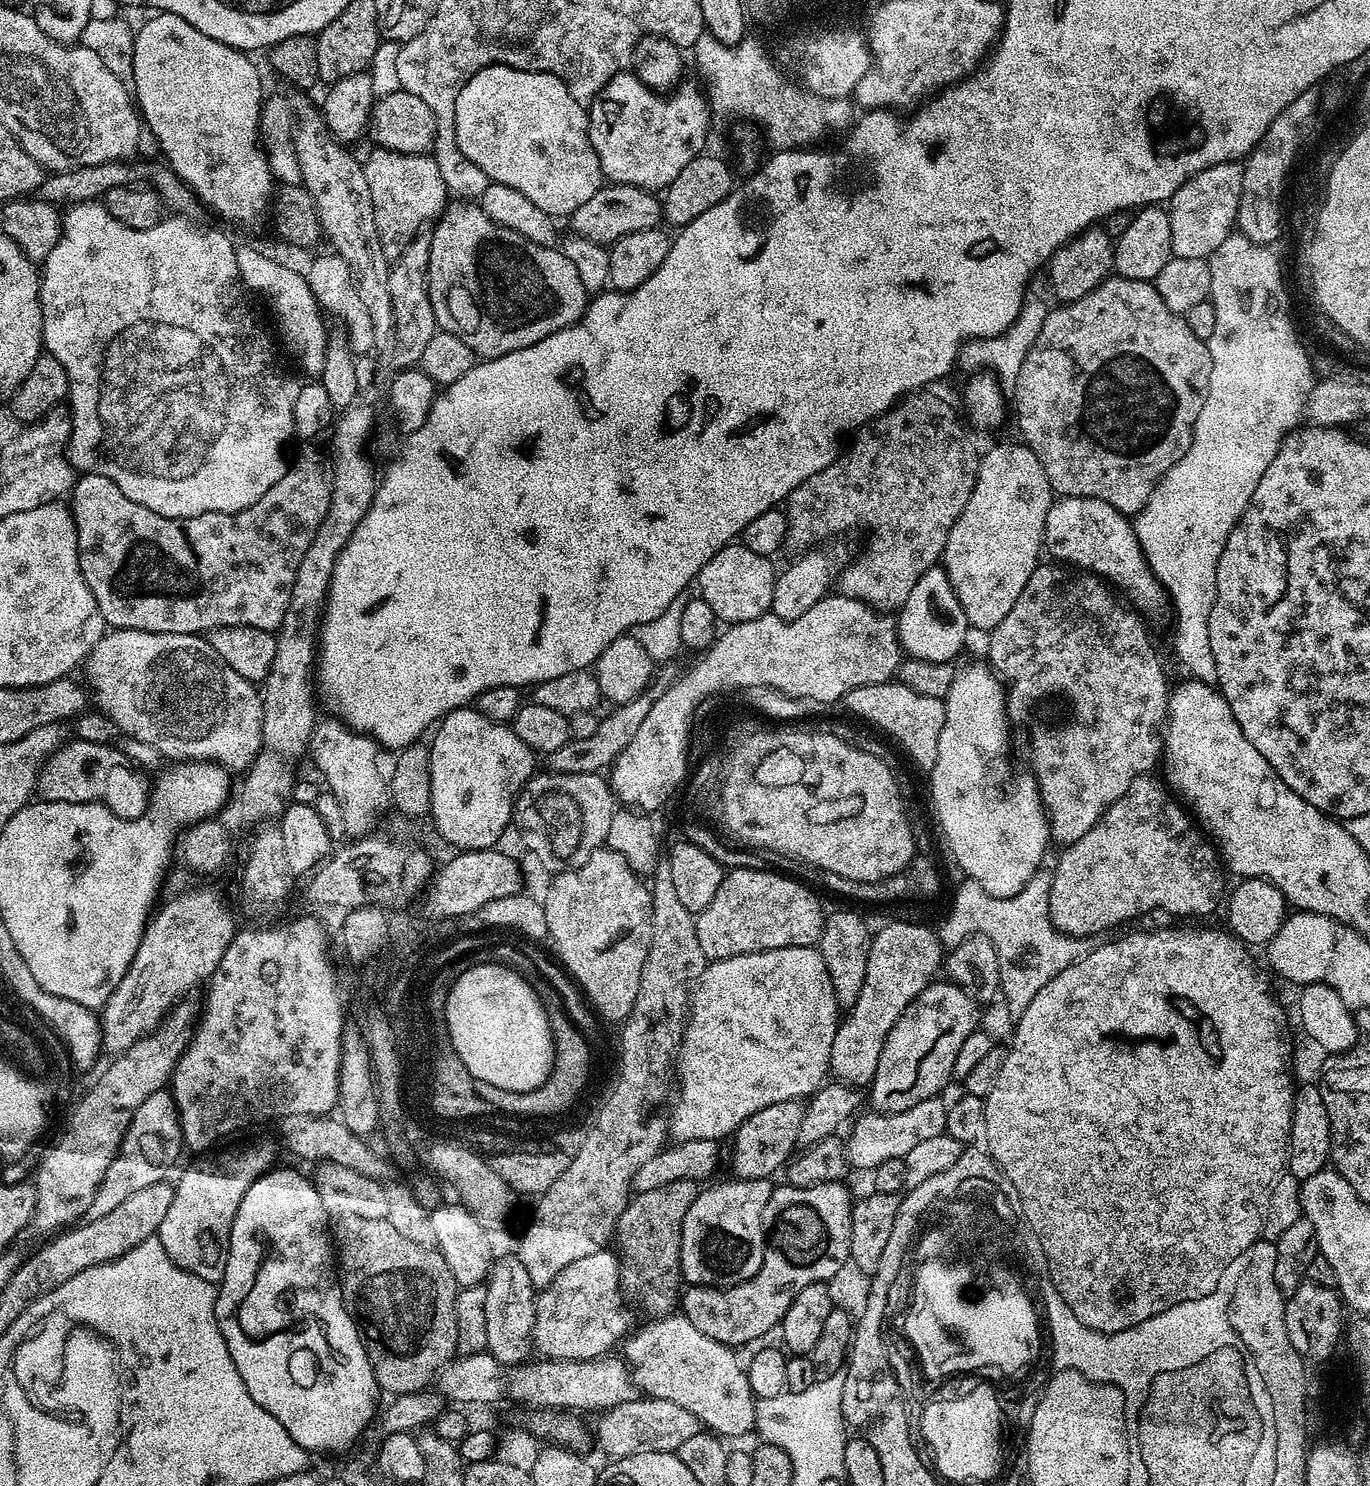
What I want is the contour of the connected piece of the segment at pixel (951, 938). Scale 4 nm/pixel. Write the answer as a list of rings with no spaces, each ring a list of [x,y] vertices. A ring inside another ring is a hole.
[[[1041,870],[1025,884],[1024,889],[1016,896],[998,898],[991,896],[986,890],[972,888],[955,889],[960,895],[960,908],[964,908],[964,916],[956,912],[952,924],[941,923],[938,928],[940,943],[945,949],[958,947],[966,938],[985,936],[994,942],[994,950],[998,954],[1000,967],[1000,996],[1008,1003],[1008,1012],[1012,1018],[1018,1018],[1030,1006],[1034,994],[1046,986],[1066,966],[1081,960],[1091,952],[1094,944],[1091,939],[1079,936],[1067,936],[1052,925],[1050,918],[1050,888],[1053,873]]]

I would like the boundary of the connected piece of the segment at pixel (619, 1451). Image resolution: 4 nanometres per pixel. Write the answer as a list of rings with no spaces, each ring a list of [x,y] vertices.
[[[633,1398],[618,1406],[601,1412],[596,1420],[596,1444],[608,1455],[608,1458],[633,1456],[643,1452],[674,1452],[679,1444],[702,1431],[702,1425],[690,1410],[682,1410],[674,1402],[653,1400],[651,1398]]]

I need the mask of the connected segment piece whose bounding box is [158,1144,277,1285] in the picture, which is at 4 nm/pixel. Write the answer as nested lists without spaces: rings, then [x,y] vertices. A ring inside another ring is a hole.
[[[252,1144],[249,1148],[244,1148],[241,1152],[232,1152],[229,1156],[216,1156],[211,1158],[204,1158],[201,1164],[196,1164],[193,1168],[188,1168],[180,1176],[180,1181],[175,1181],[175,1194],[173,1196],[172,1205],[170,1210],[166,1214],[166,1218],[162,1222],[158,1231],[158,1239],[164,1243],[164,1248],[168,1252],[168,1256],[172,1261],[180,1268],[186,1269],[188,1272],[192,1272],[198,1278],[202,1278],[206,1282],[210,1282],[215,1285],[217,1282],[224,1279],[224,1271],[226,1270],[226,1262],[228,1261],[228,1243],[230,1242],[230,1234],[232,1233],[232,1227],[234,1226],[234,1218],[238,1214],[238,1206],[242,1206],[242,1198],[246,1194],[246,1190],[250,1190],[250,1186],[254,1186],[254,1182],[258,1177],[263,1176],[265,1172],[269,1171],[277,1163],[276,1160],[276,1148],[272,1144]]]

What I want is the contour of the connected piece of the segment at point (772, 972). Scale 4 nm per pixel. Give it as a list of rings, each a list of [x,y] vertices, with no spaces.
[[[815,947],[776,948],[773,952],[711,961],[691,997],[684,1037],[674,1060],[678,1091],[676,1101],[675,1096],[671,1101],[672,1113],[666,1116],[671,1139],[720,1142],[723,1136],[731,1137],[736,1127],[758,1110],[774,1106],[774,1102],[812,1096],[829,1075],[831,1047],[841,1020],[826,962]]]

